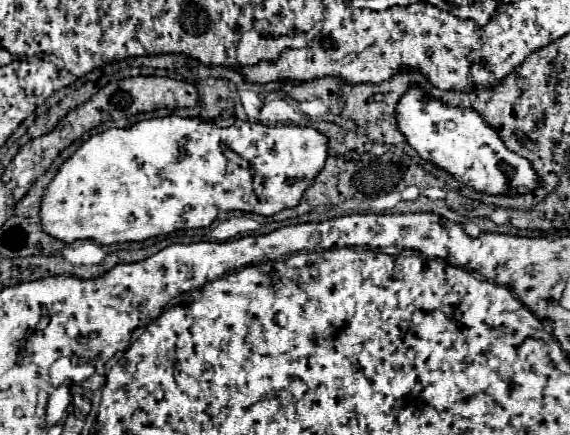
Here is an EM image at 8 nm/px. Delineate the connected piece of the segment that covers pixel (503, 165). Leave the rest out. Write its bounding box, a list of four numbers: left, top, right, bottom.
[398,87,540,195]

